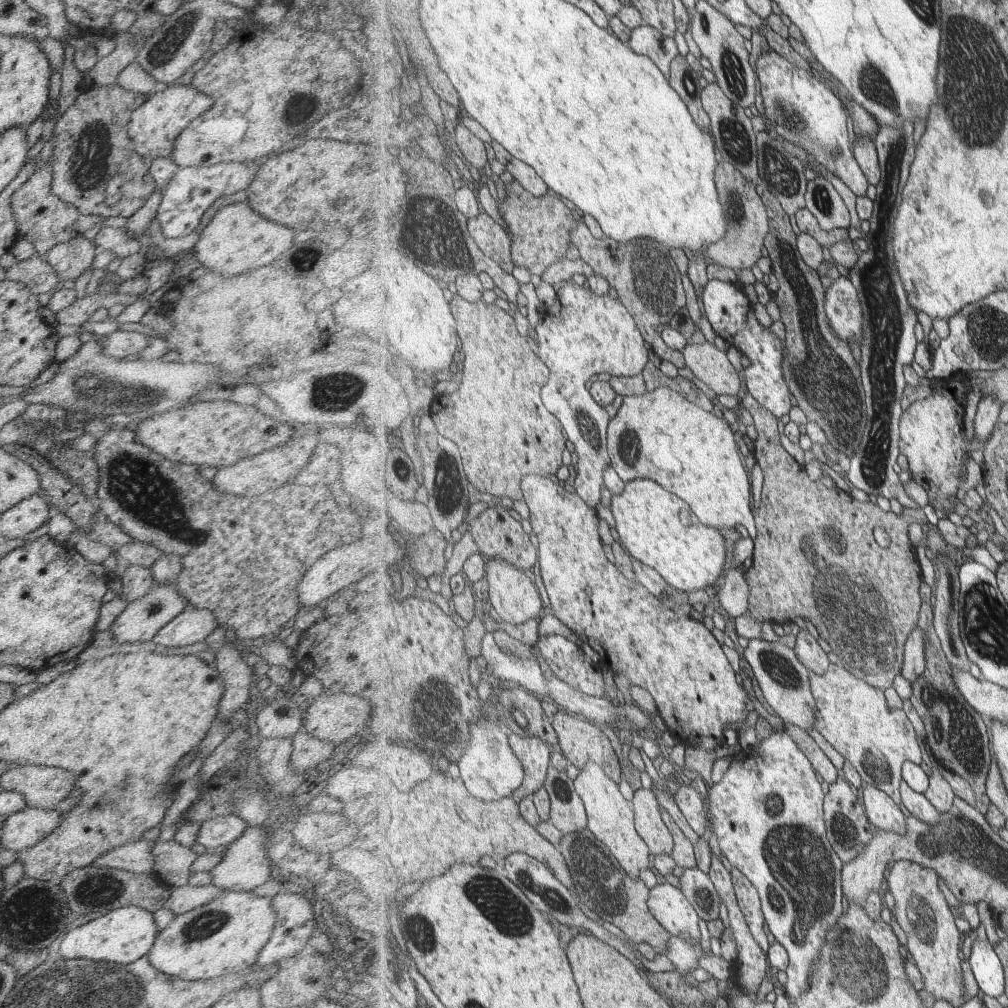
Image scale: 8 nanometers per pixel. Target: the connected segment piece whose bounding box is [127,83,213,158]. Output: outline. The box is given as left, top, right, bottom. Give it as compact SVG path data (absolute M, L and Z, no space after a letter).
M191 83L167 85L165 90L159 90L159 92L155 92L153 96L154 97L150 99L145 106L141 106L139 110L133 112L127 134L129 134L129 138L136 144L136 151L141 156L153 156L153 158L155 158L155 156L171 155L174 149L174 142L181 136L181 132L183 132L191 121L200 117L205 111L208 111L213 101L209 95L198 91Z

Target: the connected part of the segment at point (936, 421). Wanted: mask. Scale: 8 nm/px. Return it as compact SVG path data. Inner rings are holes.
M945 379L932 381L933 393L928 397L915 401L910 407L904 410L901 423L901 442L900 452L905 455L909 462L909 468L912 471L913 478L928 492L931 506L943 512L953 512L953 504L957 504L957 492L963 485L963 470L971 458L973 450L982 450L986 442L981 442L980 438L975 436L969 440L967 430L965 430L965 404L967 404L967 393L965 398L961 394L959 400L959 390L961 386L951 386Z

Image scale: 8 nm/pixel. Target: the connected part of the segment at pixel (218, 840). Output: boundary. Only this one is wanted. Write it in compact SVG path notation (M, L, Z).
M216 815L200 823L197 843L207 850L220 852L243 834L246 822L236 815Z

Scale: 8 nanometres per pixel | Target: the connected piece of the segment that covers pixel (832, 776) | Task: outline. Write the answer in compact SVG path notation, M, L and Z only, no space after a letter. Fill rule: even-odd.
M785 722L783 728L784 732L795 740L795 744L799 746L799 750L809 758L809 762L813 764L813 768L820 774L822 779L829 785L835 783L840 773L813 738L809 736L808 732L797 725Z

